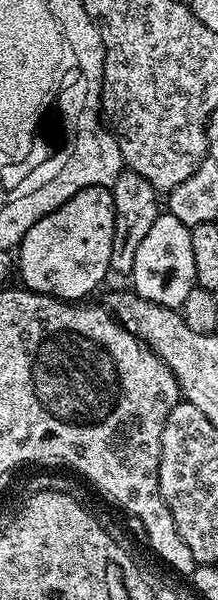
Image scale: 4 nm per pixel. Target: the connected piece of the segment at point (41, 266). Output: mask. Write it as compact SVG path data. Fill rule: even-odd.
M85 186L80 192L76 192L65 202L60 204L60 208L56 208L52 212L48 212L48 216L44 216L40 220L36 220L36 224L32 224L32 228L28 228L28 232L22 237L21 242L16 247L16 274L22 277L21 285L28 290L34 290L37 294L49 294L52 298L60 298L63 300L82 300L85 294L90 294L102 281L105 280L106 274L111 273L110 257L112 256L112 232L114 231L114 191L109 186Z

